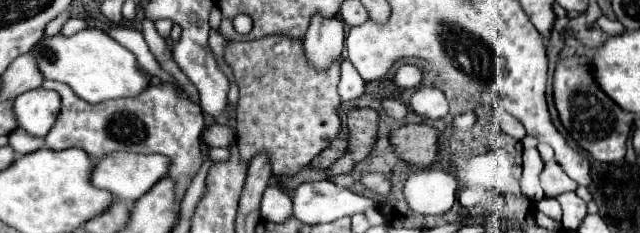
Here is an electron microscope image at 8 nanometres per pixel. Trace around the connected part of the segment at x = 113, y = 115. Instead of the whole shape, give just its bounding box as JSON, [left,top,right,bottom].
[43,80,203,200]

